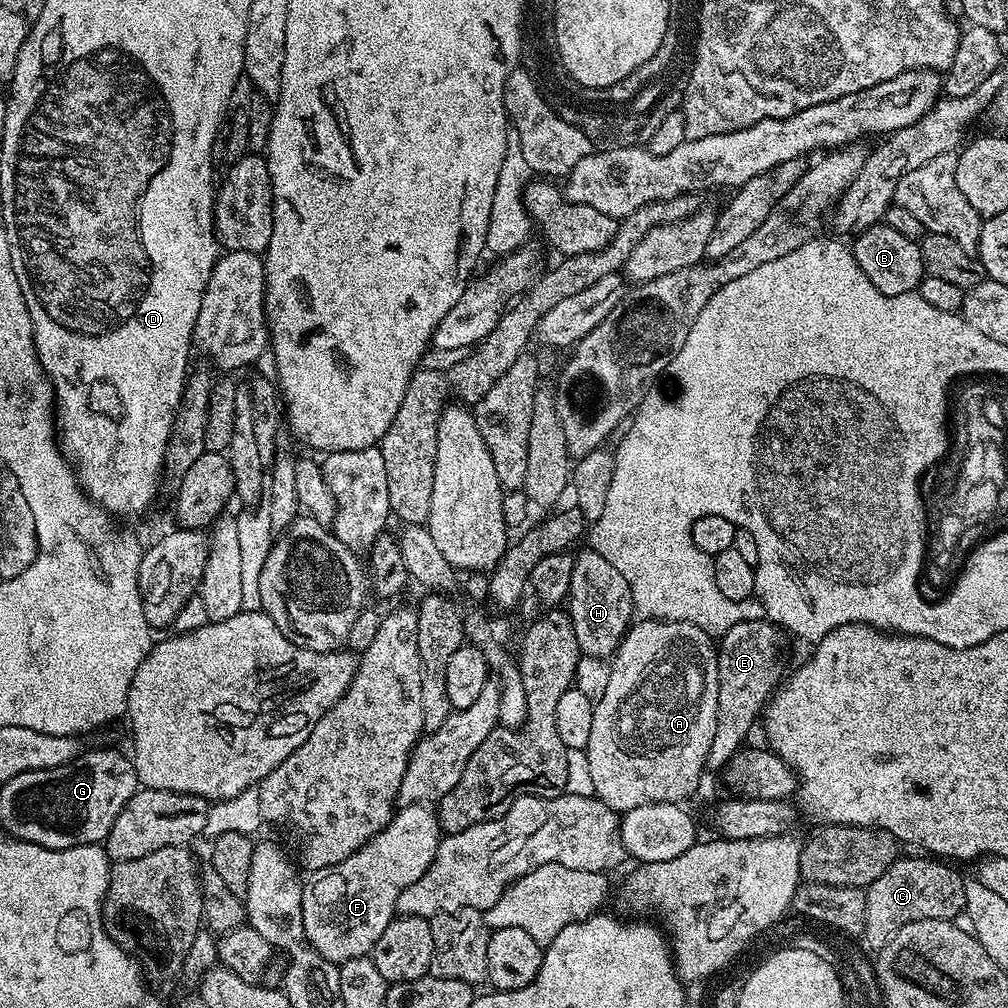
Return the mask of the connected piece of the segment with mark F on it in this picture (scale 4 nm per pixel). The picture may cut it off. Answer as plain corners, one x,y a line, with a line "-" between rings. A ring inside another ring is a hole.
403,805
369,844
350,858
311,873
304,885
302,922
312,948
337,966
350,958
368,956
382,930
397,915
399,894
426,872
436,857
442,829
435,811
427,805

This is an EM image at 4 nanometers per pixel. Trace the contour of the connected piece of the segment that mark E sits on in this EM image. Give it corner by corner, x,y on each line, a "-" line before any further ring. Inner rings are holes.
771,619
754,621
740,621
730,630
726,630
718,640
718,714
716,715
716,725
714,726
714,742
710,746
710,754
706,754
705,769
709,773
716,772
725,767
728,761
741,751
744,739
748,736
748,731
752,728
752,723
757,723
758,715
762,707
769,699
773,691
772,684
772,663
776,660
776,655
780,652
780,632
771,624

